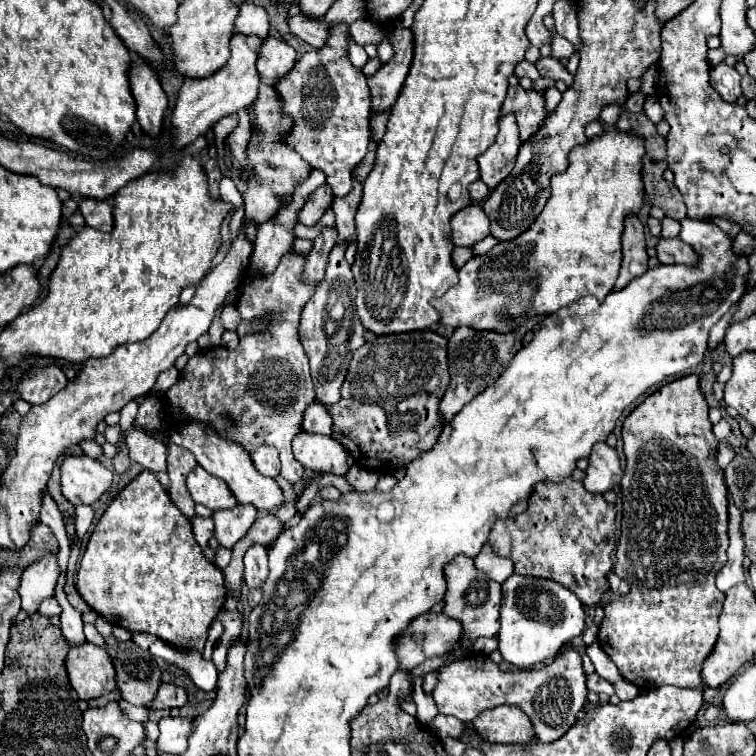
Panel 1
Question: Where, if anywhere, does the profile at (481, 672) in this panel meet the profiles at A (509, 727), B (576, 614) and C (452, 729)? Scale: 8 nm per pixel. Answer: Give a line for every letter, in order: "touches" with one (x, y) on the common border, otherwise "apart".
A: touches (509, 705)
B: touches (558, 654)
C: touches (454, 716)

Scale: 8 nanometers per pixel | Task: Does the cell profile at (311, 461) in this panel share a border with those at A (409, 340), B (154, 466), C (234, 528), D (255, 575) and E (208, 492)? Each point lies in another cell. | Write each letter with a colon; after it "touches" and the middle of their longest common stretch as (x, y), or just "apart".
A: touches (340, 443)
B: apart
C: apart
D: apart
E: apart

